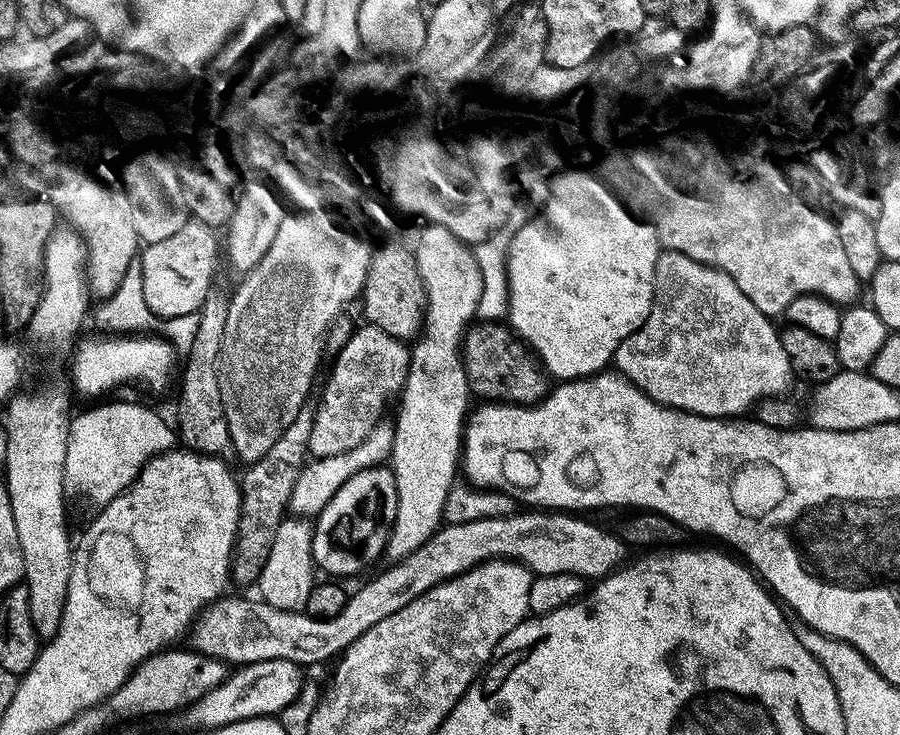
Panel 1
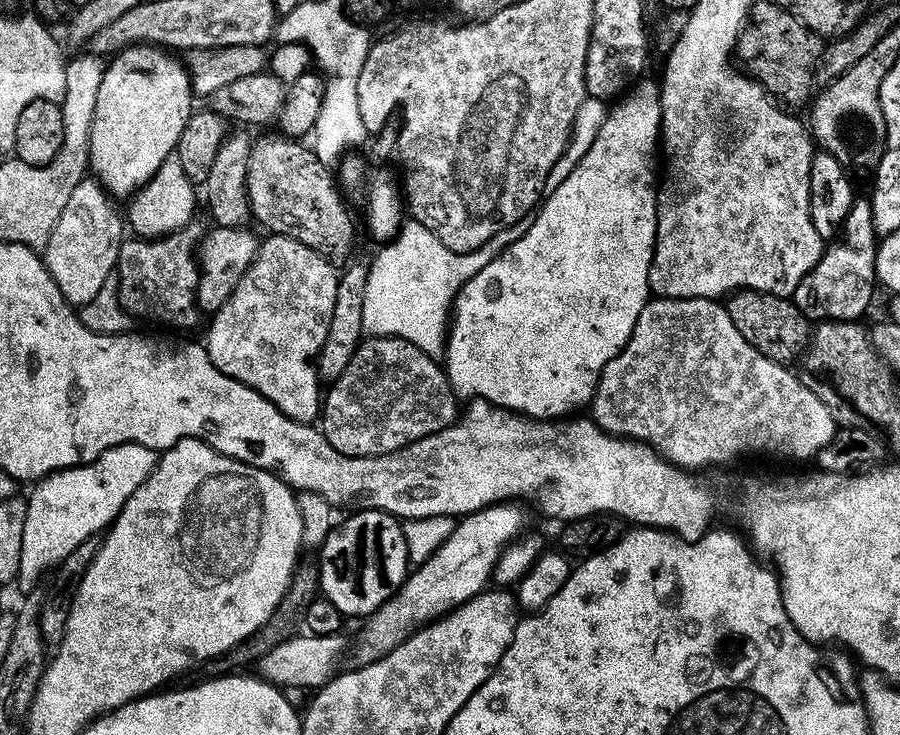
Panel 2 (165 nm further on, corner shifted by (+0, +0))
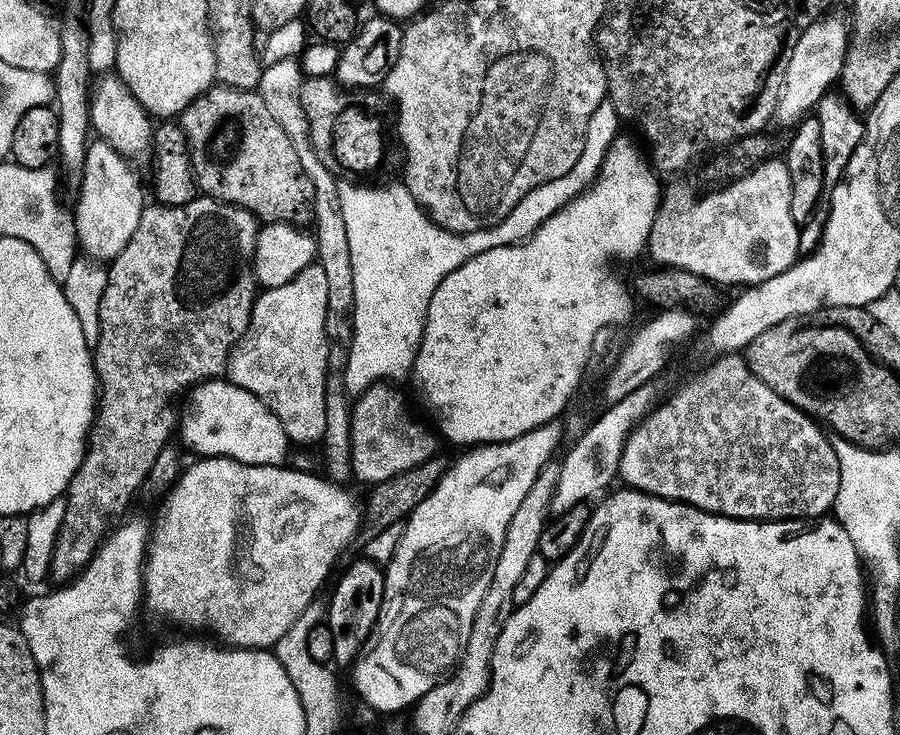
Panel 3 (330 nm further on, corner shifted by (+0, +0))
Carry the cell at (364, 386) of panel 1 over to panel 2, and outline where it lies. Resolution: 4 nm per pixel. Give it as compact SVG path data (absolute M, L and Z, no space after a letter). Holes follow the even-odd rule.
M369 336L361 339L350 366L337 380L331 381L322 400L322 431L324 437L347 456L377 456L391 454L405 448L418 438L426 438L438 430L448 428L458 419L458 397L450 386L445 369L430 354L423 352L417 344L397 336Z

